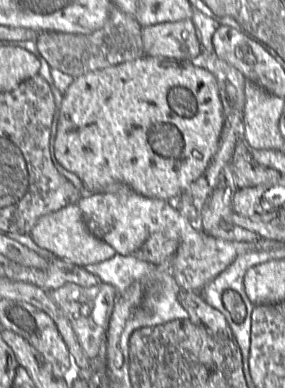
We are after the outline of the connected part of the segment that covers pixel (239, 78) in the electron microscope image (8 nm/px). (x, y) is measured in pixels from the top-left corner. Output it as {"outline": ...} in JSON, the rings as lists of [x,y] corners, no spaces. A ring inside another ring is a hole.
{"outline":[[[201,52],[190,62],[212,73],[217,81],[223,116],[236,131],[236,143],[243,139],[243,112],[245,105],[244,84],[246,78],[235,67],[213,53]]]}

